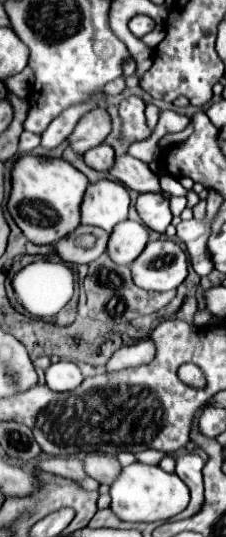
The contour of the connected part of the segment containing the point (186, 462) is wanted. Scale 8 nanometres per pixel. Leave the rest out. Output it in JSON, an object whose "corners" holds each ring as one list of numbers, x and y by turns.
{"corners":[[197,452,191,454,179,454,177,456,177,476,187,484,187,488,191,490,191,502,189,506,175,516,173,520,185,520,191,518,195,512,201,510,203,506,203,478,201,478,201,470,203,470,203,460]]}

